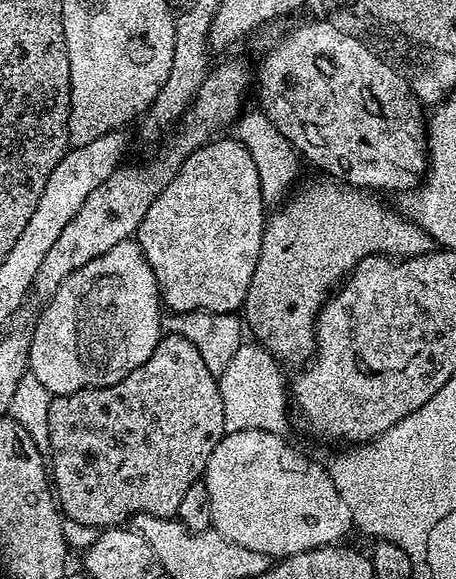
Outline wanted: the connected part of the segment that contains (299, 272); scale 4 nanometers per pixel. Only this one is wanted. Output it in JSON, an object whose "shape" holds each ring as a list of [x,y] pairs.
{"shape":[[[330,175],[318,176],[318,179],[312,181],[306,188],[300,189],[296,195],[291,196],[280,206],[277,207],[267,217],[263,230],[262,249],[259,251],[258,263],[254,268],[254,275],[251,278],[250,288],[247,291],[247,296],[244,299],[244,306],[242,309],[242,318],[244,316],[245,327],[249,328],[253,336],[251,336],[259,345],[267,349],[271,355],[285,365],[296,364],[295,366],[302,366],[309,362],[316,352],[316,320],[320,315],[321,309],[324,308],[325,302],[331,296],[335,287],[337,287],[349,272],[359,264],[360,261],[365,260],[368,256],[390,256],[393,258],[407,258],[410,256],[421,256],[427,252],[433,251],[434,241],[430,238],[430,234],[426,234],[426,230],[422,230],[410,218],[399,216],[392,208],[387,208],[382,201],[379,200],[379,195],[373,194],[371,191],[363,188],[358,188],[352,183],[346,183],[342,179],[334,179]]]}

